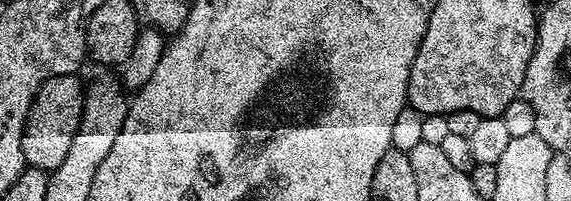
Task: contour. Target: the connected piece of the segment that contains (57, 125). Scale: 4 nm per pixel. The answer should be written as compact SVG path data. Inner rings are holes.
M69 73L48 79L38 88L32 107L26 120L26 164L35 169L52 171L64 163L68 156L68 147L72 147L72 139L76 139L82 108L86 102L84 84L81 76Z

